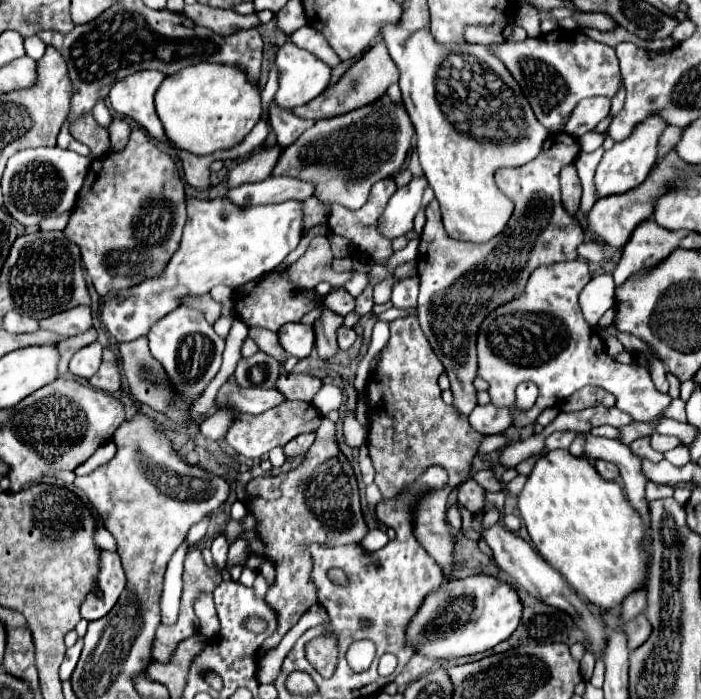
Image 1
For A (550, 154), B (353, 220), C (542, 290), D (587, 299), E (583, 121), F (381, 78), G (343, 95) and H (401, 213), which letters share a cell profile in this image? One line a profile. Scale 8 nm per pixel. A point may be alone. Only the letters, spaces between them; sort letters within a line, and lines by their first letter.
A
B
C
D
E
F G
H

